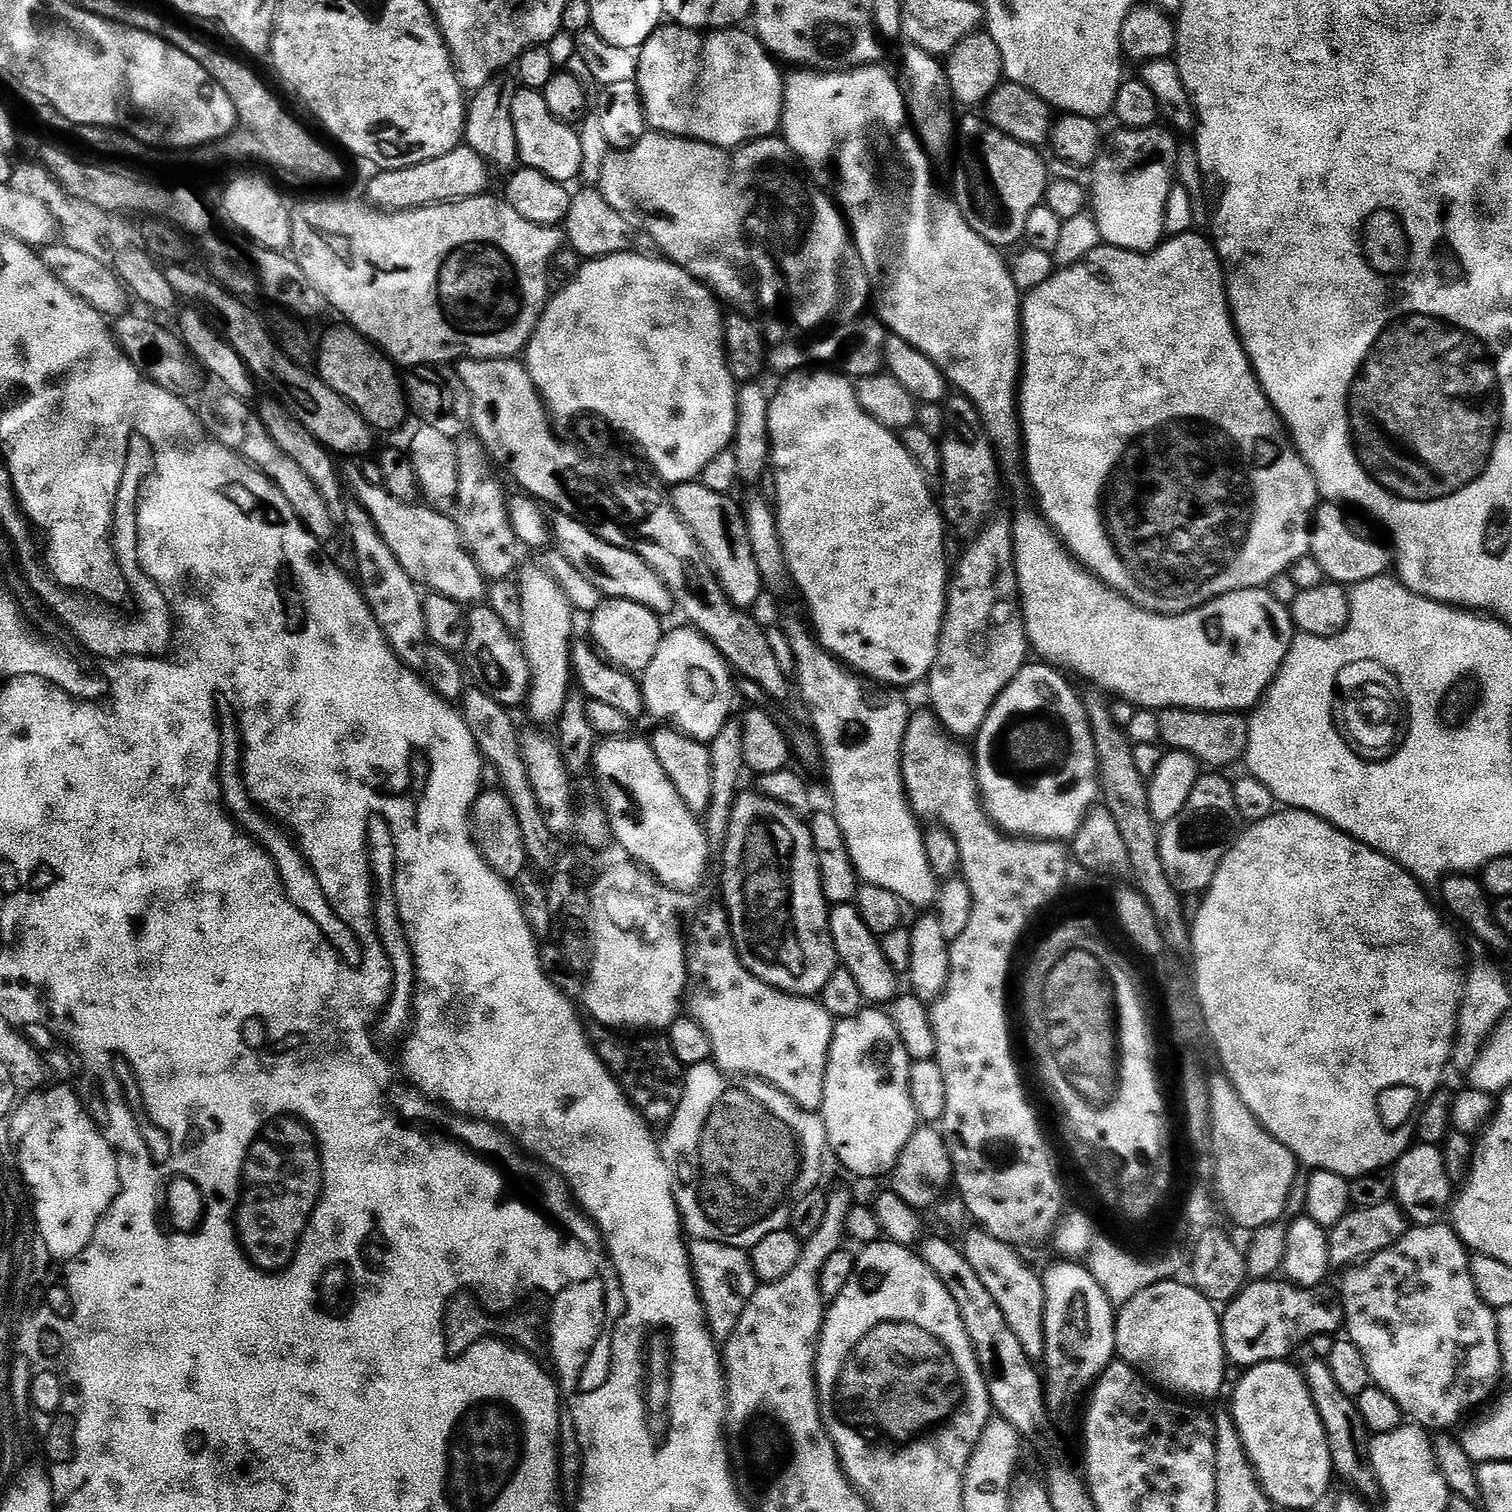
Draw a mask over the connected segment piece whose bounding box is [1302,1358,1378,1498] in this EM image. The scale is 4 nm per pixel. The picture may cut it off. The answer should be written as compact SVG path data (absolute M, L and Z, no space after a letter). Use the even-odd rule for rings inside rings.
M1327 1359L1308 1360L1302 1364L1304 1380L1308 1384L1310 1394L1314 1398L1314 1406L1322 1418L1322 1426L1326 1430L1326 1438L1330 1446L1330 1458L1335 1475L1350 1483L1365 1498L1375 1497L1378 1492L1376 1475L1370 1459L1370 1433L1364 1427L1362 1414L1358 1414L1353 1397L1342 1394L1338 1382L1334 1382L1334 1374L1330 1374Z

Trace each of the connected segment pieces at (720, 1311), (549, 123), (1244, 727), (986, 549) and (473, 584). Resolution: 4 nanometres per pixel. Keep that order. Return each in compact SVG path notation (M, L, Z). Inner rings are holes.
M697 1240L691 1245L692 1276L700 1292L700 1301L704 1304L704 1318L708 1322L708 1331L717 1342L727 1342L750 1298L756 1293L758 1281L752 1269L751 1255L745 1249L726 1246L722 1242Z
M521 87L516 91L512 113L516 145L520 151L519 163L523 167L538 170L538 174L546 174L546 178L554 182L571 185L571 180L576 180L582 170L582 142L579 131L573 125L564 124L554 118L554 114L550 114L550 106L546 106L543 91L535 88Z
M1166 708L1158 715L1158 730L1161 741L1173 752L1185 752L1195 758L1201 766L1212 770L1228 770L1231 764L1245 759L1248 750L1248 720L1238 712L1199 712L1189 708Z
M993 515L969 539L973 539L969 544L967 541L950 576L940 645L926 685L932 699L931 711L952 738L975 737L1002 690L1010 686L1030 656L1024 610L1020 607L1012 526L1011 519Z
M355 463L345 464L348 465L345 468L343 465L342 476L347 487L349 484L356 495L353 496L355 503L368 511L374 526L378 526L378 534L382 534L386 546L394 550L394 558L402 562L402 567L405 568L406 574L410 574L412 581L429 593L437 592L459 604L479 605L486 596L486 581L482 570L469 554L455 519L443 512L436 512L423 503L394 498L379 483L371 484L352 465Z

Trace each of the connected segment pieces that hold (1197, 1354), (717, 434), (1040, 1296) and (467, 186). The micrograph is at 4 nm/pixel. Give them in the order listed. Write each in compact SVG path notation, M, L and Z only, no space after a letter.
M1176 1278L1160 1280L1123 1304L1116 1317L1116 1356L1147 1377L1157 1389L1173 1397L1187 1398L1192 1402L1212 1400L1224 1388L1226 1357L1220 1329L1222 1316L1217 1305L1206 1299L1195 1286L1188 1282L1179 1284L1178 1281Z
M635 251L619 252L617 256L601 256L592 258L581 267L580 272L569 284L561 287L544 305L538 326L526 349L526 367L530 378L534 378L534 386L540 392L549 413L556 416L580 416L589 412L592 416L601 416L609 429L617 428L624 436L629 436L644 451L649 460L651 471L656 472L668 486L699 481L706 465L718 458L718 454L729 451L732 440L736 436L736 419L738 418L738 402L736 390L738 381L732 377L728 368L728 355L724 352L725 313L720 313L721 301L717 299L711 288L701 284L695 276L684 268L679 268L667 258L655 260L652 256L636 256Z
M975 1231L962 1242L966 1262L974 1266L978 1278L986 1286L986 1290L990 1290L994 1302L998 1302L998 1307L1002 1309L1002 1315L1010 1325L1010 1330L1014 1330L1014 1334L1018 1337L1022 1350L1026 1350L1026 1354L1034 1362L1043 1361L1046 1294L1041 1273L1039 1271L1036 1273L1011 1244L998 1242L998 1238L994 1238L989 1232Z
M461 146L442 154L442 158L430 158L430 162L418 162L418 166L390 168L375 173L377 176L368 184L367 203L382 212L410 212L413 208L428 208L431 204L450 204L454 200L469 200L485 195L489 191L490 169L484 159L473 148Z

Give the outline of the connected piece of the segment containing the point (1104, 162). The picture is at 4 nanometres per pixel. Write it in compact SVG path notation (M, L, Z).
M1164 126L1142 130L1129 128L1117 133L1112 140L1112 145L1109 148L1107 145L1101 151L1100 157L1090 169L1092 174L1090 211L1098 222L1100 238L1105 245L1125 248L1127 252L1151 252L1152 249L1160 247L1166 236L1164 231L1166 198L1170 198L1170 190L1177 179L1176 159L1180 156L1180 148L1175 140L1177 137Z

